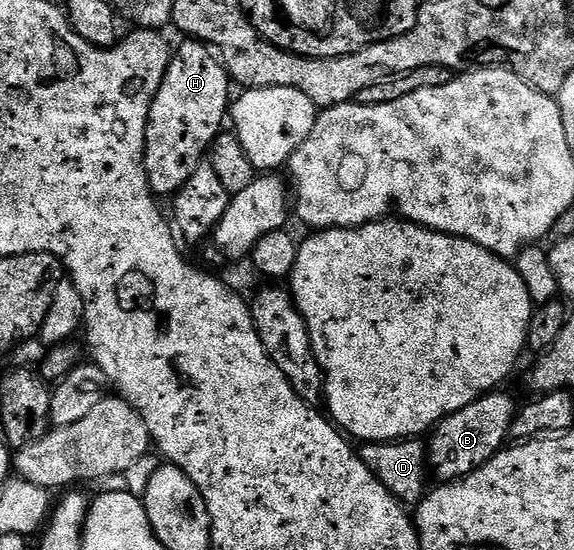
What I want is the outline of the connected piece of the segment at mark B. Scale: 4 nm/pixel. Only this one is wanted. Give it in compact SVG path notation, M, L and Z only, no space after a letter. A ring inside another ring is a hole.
M489 392L432 427L426 442L428 468L437 483L457 482L460 478L470 476L505 449L507 442L504 441L509 441L512 433L512 419L516 417L518 402L510 395L500 393Z

